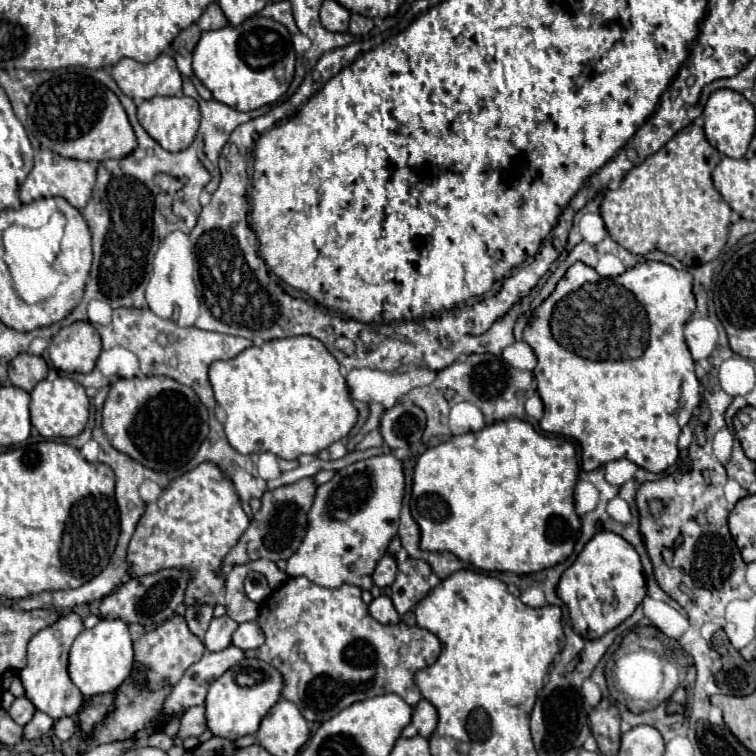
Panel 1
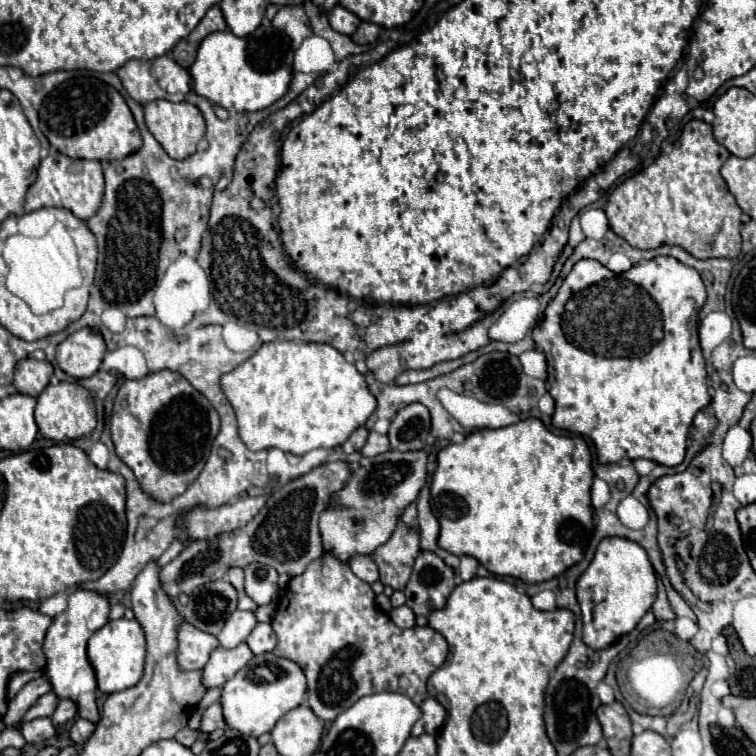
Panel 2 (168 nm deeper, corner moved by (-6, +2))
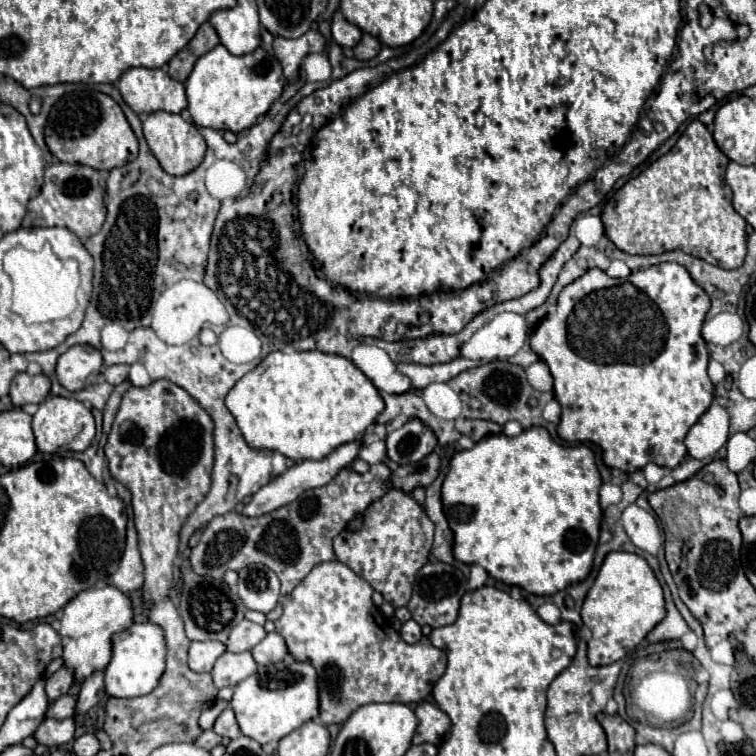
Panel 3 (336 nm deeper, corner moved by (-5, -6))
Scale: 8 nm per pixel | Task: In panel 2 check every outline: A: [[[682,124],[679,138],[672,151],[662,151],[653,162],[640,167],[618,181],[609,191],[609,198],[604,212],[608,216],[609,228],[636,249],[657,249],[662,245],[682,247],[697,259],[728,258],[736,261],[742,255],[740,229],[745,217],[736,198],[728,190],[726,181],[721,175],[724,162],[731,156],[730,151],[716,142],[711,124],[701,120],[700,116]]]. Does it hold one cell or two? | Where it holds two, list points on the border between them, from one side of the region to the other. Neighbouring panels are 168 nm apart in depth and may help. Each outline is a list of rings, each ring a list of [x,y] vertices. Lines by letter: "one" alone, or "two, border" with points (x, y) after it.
A: one

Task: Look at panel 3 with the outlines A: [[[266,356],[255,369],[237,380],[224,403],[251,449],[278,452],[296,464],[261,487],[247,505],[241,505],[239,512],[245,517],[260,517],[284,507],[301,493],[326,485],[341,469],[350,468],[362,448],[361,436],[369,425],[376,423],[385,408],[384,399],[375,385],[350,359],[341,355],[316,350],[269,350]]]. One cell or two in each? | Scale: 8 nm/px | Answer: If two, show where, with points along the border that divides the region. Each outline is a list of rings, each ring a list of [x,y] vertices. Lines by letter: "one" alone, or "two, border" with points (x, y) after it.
A: two, border (359, 440), (345, 442), (322, 458), (296, 462)

